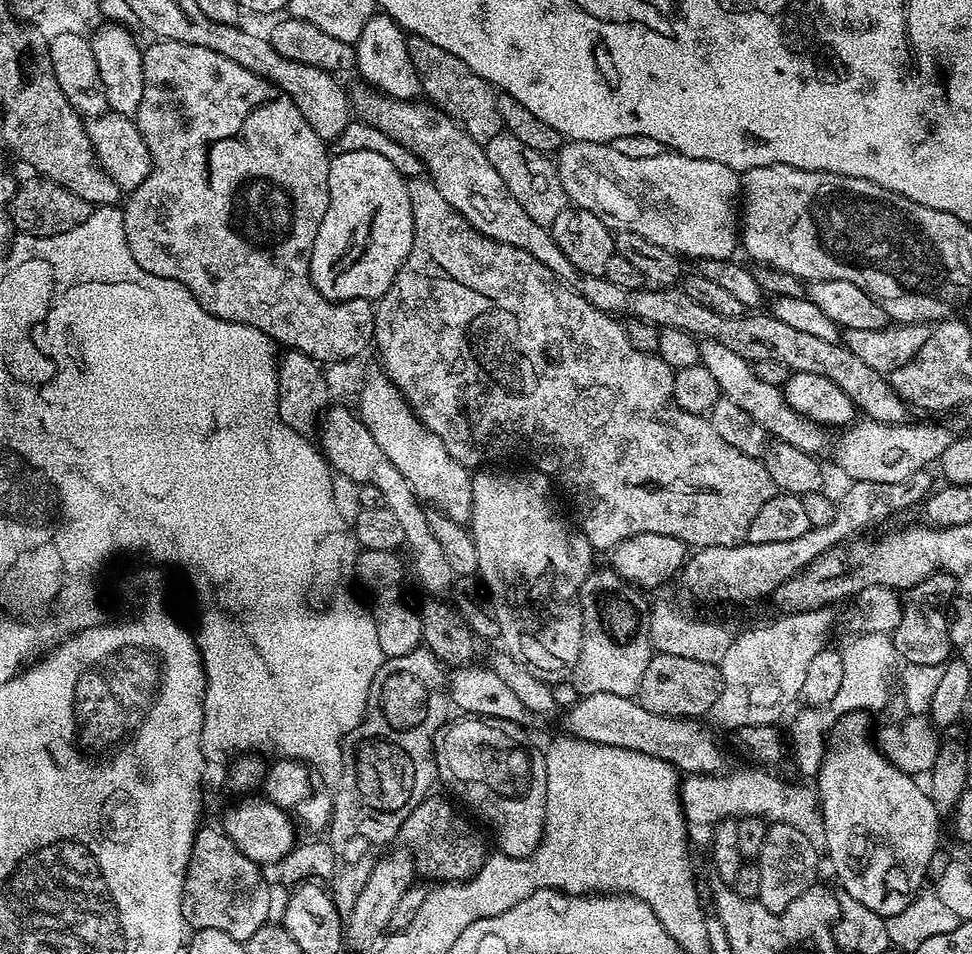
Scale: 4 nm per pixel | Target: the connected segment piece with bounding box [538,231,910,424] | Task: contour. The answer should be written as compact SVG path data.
M548 231L544 236L544 250L538 254L538 262L542 262L542 266L546 266L560 283L568 285L572 291L577 292L582 298L586 298L586 302L590 302L590 306L594 306L602 312L609 314L629 312L629 317L632 320L641 320L642 323L651 324L657 329L673 328L674 330L689 332L690 335L700 340L720 342L727 349L734 350L734 354L742 354L742 358L746 358L749 362L758 360L782 362L782 366L786 366L789 373L820 374L823 378L828 378L834 382L834 385L838 386L838 389L850 398L855 411L863 414L869 420L877 420L883 424L902 424L909 419L909 405L905 404L904 399L892 389L887 379L878 370L870 370L870 366L866 366L866 362L862 362L862 358L858 358L858 354L851 352L842 342L826 342L826 338L813 338L811 334L805 334L802 330L786 326L786 322L778 322L778 318L771 314L765 314L765 316L756 316L760 314L719 316L714 314L714 310L706 310L706 306L698 306L698 302L694 302L694 298L690 298L683 290L677 290L675 287L663 289L645 286L637 288L634 292L628 292L622 286L610 282L604 275L586 276L565 258L562 250L558 250L558 244L554 242L551 231Z

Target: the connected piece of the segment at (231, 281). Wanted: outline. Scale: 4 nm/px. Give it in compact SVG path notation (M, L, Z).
M157 39L156 44L152 44L149 48L143 49L144 57L144 70L145 70L145 90L142 95L142 102L139 111L135 114L134 121L137 127L140 128L141 136L146 142L146 146L149 148L150 158L152 159L152 172L146 178L144 182L136 189L130 192L127 197L126 203L123 205L124 210L124 229L126 230L126 242L130 246L130 254L134 254L134 262L138 262L138 266L142 266L142 270L146 270L150 274L154 274L158 278L170 278L174 282L178 282L182 286L186 286L190 290L190 294L194 294L200 300L201 306L208 311L211 316L217 316L220 320L229 320L235 324L245 324L251 328L257 328L262 334L266 334L272 339L277 345L283 346L284 348L293 352L301 352L304 355L308 355L310 359L319 361L321 365L327 366L332 363L342 362L343 360L355 360L363 357L363 352L367 348L373 347L376 339L376 310L371 300L342 300L339 302L333 302L327 300L324 295L314 286L312 281L312 275L310 274L310 258L312 257L312 247L314 246L314 238L318 234L318 226L322 226L322 218L326 214L328 209L328 199L330 198L330 170L328 169L328 161L330 159L330 152L327 152L325 141L320 140L318 134L312 132L310 126L306 123L302 123L299 115L283 112L280 108L272 108L273 106L265 106L262 108L255 108L250 110L246 122L242 128L236 130L236 134L230 138L228 136L228 126L226 126L226 120L228 120L228 108L230 110L236 110L236 116L244 114L244 106L238 102L240 98L248 98L248 96L240 96L240 92L252 92L250 86L262 86L262 81L265 80L263 76L255 76L246 66L238 66L238 62L234 62L230 58L226 58L222 54L218 54L214 50L206 50L206 46L190 46L190 42L174 42L173 40L162 40Z

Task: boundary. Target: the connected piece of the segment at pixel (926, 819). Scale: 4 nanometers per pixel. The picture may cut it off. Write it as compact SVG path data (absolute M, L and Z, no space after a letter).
M861 710L859 712L845 712L835 724L832 725L830 735L826 740L826 751L824 760L820 763L820 770L814 777L814 788L819 795L819 808L825 820L826 837L828 852L826 855L828 861L832 863L832 868L836 871L836 876L840 879L840 888L846 894L850 894L850 898L854 898L858 902L862 902L862 906L867 906L868 909L874 910L874 914L882 917L893 916L898 914L901 910L906 910L906 906L910 906L910 902L914 902L914 898L919 896L922 889L925 887L924 880L929 879L928 867L930 860L938 851L936 844L940 840L940 820L942 814L934 806L934 802L928 796L927 791L923 787L920 788L915 784L913 777L907 772L898 770L888 761L888 758L881 754L879 748L870 739L870 732L868 736L868 716L867 711Z

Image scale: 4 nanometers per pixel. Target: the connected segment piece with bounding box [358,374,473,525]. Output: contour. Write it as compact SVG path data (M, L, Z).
M379 375L373 380L372 378L365 379L364 387L360 389L358 395L360 419L369 428L370 434L378 442L379 448L394 462L395 469L406 478L406 482L410 484L420 500L427 502L433 509L444 512L454 522L467 525L472 518L473 473L465 465L459 464L450 454L450 450L446 450L446 446L442 446L440 439L416 417L416 413L408 404L408 399L394 387L387 375Z

